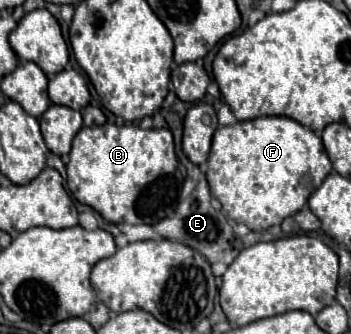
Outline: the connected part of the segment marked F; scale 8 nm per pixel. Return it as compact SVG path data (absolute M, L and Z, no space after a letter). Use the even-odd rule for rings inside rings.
M262 116L232 126L220 126L212 138L212 150L208 158L208 186L214 198L220 200L222 210L234 220L246 224L250 230L268 230L270 226L282 224L284 218L302 210L310 194L324 182L332 172L332 162L324 150L322 140L306 126L292 118Z

